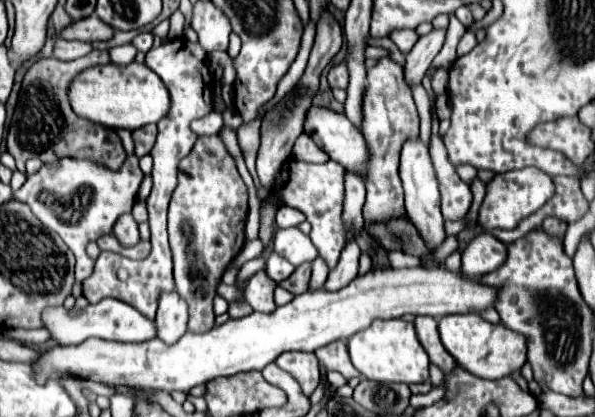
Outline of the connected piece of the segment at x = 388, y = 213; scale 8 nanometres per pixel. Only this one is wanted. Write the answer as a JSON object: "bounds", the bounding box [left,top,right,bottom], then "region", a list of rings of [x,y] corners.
{"bounds":[363,57,419,225],"region":[[[383,57],[379,63],[371,69],[367,69],[367,91],[365,91],[365,101],[363,101],[363,137],[367,141],[367,151],[369,151],[369,161],[367,161],[367,171],[365,171],[365,187],[367,187],[367,201],[363,207],[363,219],[365,225],[371,223],[381,223],[387,221],[389,217],[405,217],[405,207],[403,207],[403,187],[399,183],[399,153],[405,141],[413,139],[419,135],[419,114],[415,105],[413,95],[409,91],[409,85],[405,83],[403,69],[397,65],[393,59]]]}

